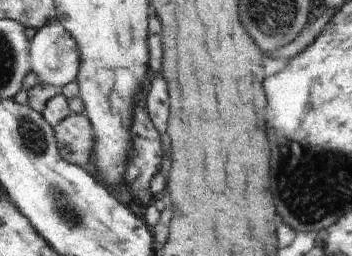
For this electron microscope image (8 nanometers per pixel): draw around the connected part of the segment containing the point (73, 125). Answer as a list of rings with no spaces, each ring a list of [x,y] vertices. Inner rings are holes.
[[[70,113],[52,130],[61,158],[73,165],[85,166],[93,142],[92,129],[85,114]]]

